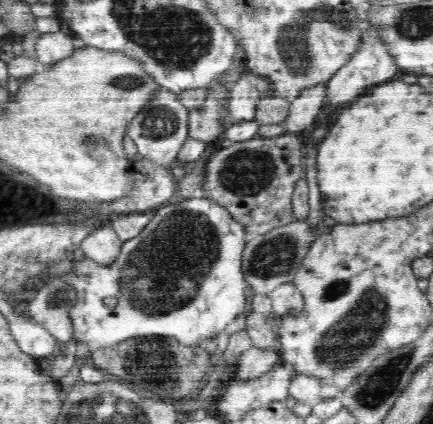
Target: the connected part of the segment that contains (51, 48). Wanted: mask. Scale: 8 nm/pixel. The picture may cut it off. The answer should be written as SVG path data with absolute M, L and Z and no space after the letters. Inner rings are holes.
M62 31L42 34L35 42L36 59L40 62L40 66L49 67L68 58L76 50L72 36Z

